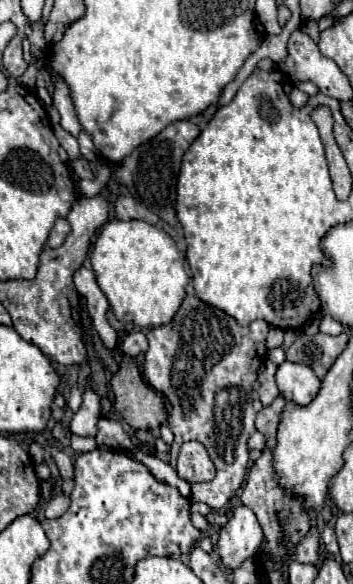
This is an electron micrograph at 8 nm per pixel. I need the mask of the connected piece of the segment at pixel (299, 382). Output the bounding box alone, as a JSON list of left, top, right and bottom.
[275,362,321,406]

